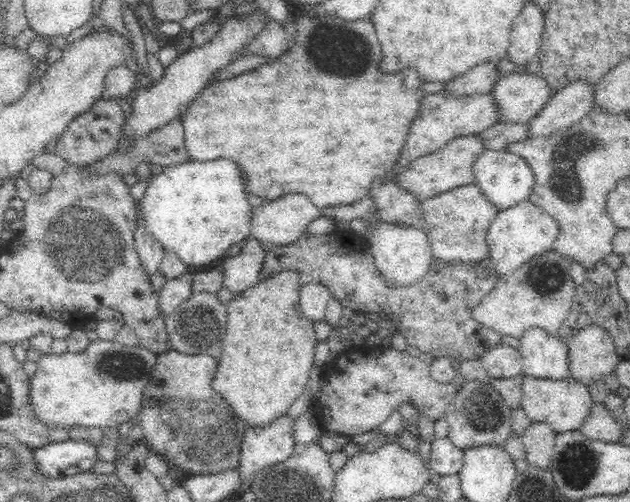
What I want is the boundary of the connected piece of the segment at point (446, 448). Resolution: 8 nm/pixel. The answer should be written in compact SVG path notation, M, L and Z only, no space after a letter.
M434 436L429 459L432 471L440 475L458 474L464 457L464 450L456 447L449 436Z

